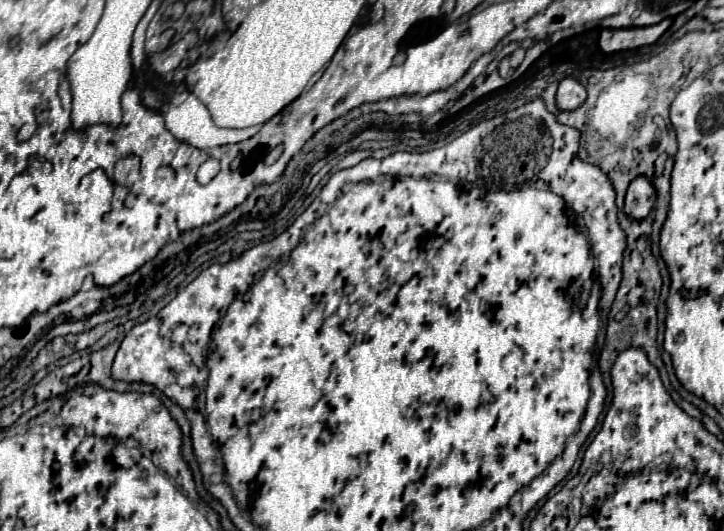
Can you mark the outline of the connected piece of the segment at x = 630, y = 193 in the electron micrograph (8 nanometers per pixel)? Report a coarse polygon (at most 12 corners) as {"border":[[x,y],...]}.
{"border":[[640,175],[626,191],[624,211],[644,219],[654,207],[656,191]]}

